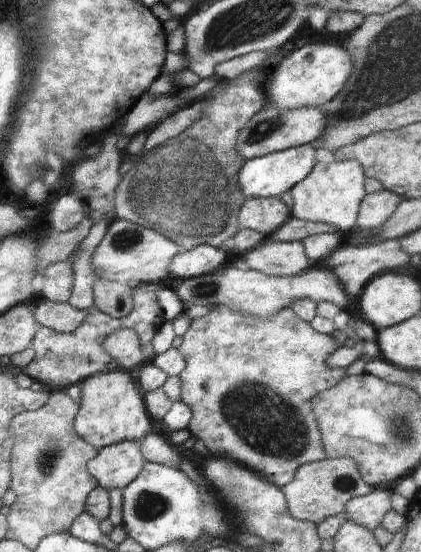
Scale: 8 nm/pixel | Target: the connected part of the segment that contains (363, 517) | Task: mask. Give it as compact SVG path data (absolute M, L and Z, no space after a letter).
M375 488L373 491L351 500L345 516L373 531L383 521L387 511L393 510L391 497L393 497L393 490Z

